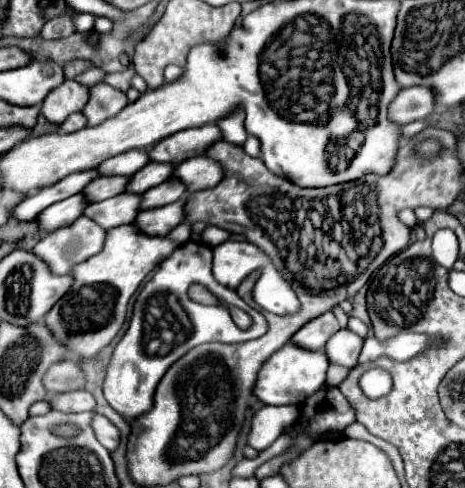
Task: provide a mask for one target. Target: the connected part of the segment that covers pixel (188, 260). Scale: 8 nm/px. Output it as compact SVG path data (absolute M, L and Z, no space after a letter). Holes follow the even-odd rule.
M188 240L186 244L178 246L166 260L162 260L154 272L154 276L146 282L142 292L136 298L132 320L118 342L112 362L108 366L108 374L104 380L104 396L108 404L114 406L118 414L122 414L128 422L144 414L152 408L154 390L160 382L160 378L166 374L166 370L180 360L186 352L200 344L208 342L224 342L224 344L236 344L260 338L266 332L266 320L260 312L250 308L236 290L230 290L222 284L218 284L212 276L212 248L204 242ZM192 282L204 284L210 292L214 292L222 306L204 306L188 298L188 286ZM228 304L242 308L252 318L252 326L242 330L238 328L230 314Z

